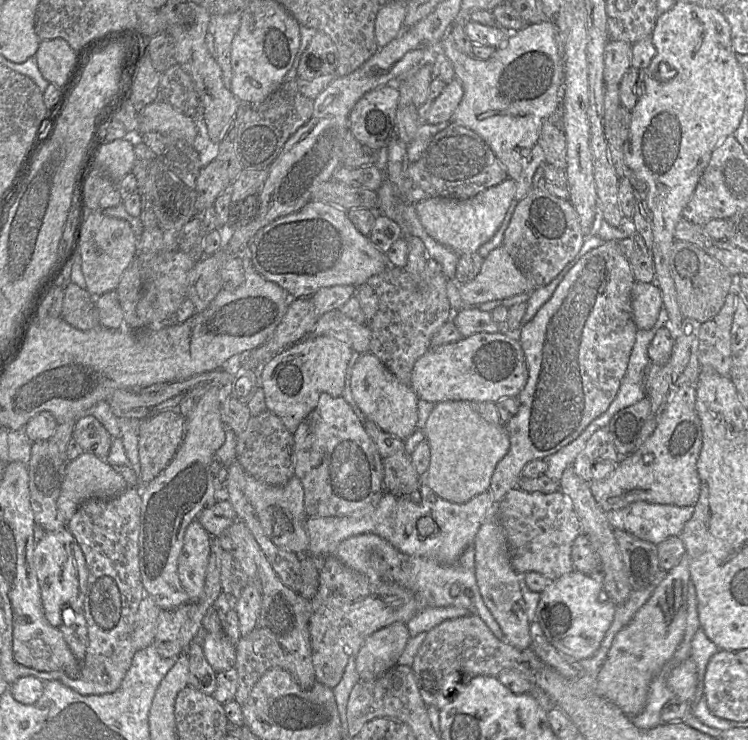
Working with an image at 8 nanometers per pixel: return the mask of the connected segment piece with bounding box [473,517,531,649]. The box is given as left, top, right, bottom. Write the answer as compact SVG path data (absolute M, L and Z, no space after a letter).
M490 517L480 526L474 542L475 574L484 604L501 627L503 639L517 649L531 647L530 622L519 586L519 574L513 569L509 548L502 526Z

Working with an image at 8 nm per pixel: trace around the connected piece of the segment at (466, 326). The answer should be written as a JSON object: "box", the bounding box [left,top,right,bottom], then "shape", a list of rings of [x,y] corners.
{"box":[450,306,506,337],"shape":[[[465,306],[459,311],[454,311],[450,320],[453,321],[463,337],[479,332],[506,331],[506,322],[505,324],[495,322],[490,312],[482,311],[476,306]]]}

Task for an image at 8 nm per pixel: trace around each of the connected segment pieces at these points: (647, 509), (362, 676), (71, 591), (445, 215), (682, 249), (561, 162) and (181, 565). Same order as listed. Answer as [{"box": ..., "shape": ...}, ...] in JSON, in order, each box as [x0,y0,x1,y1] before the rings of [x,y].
[{"box":[606,501,694,545],"shape":[[[638,501],[606,514],[614,530],[626,531],[658,545],[669,537],[680,536],[694,511],[694,506],[679,507]]]},{"box":[355,622,410,681],"shape":[[[394,622],[370,634],[355,656],[359,681],[374,681],[398,664],[410,635],[405,623]]]},{"box":[34,528,88,628],"shape":[[[64,528],[46,532],[37,541],[34,549],[34,565],[41,590],[44,615],[51,626],[59,628],[65,607],[71,608],[72,612],[83,609],[88,577],[84,554],[72,533]]]},{"box":[415,178,515,255],"shape":[[[507,178],[470,199],[431,198],[418,202],[415,209],[422,226],[431,237],[462,255],[477,252],[481,245],[495,235],[515,199],[515,191],[515,181]]]},{"box":[669,241,732,324],"shape":[[[674,241],[670,250],[669,269],[682,316],[695,319],[701,324],[719,313],[726,296],[732,291],[732,275],[728,270],[690,242]]]},{"box":[537,120,567,170],"shape":[[[552,120],[543,123],[537,144],[545,154],[545,163],[566,170],[567,144],[565,134],[560,125]]]},{"box":[178,520,212,602],"shape":[[[198,520],[187,527],[178,557],[178,575],[190,602],[201,596],[211,553],[212,536]]]}]

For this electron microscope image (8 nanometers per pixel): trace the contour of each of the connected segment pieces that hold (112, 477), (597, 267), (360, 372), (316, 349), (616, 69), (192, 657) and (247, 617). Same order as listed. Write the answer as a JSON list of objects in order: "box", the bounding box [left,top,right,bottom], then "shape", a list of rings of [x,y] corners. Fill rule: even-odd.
[{"box":[57,452,128,523],"shape":[[[84,452],[76,459],[68,461],[64,479],[57,499],[57,508],[66,523],[73,517],[80,505],[89,499],[112,499],[127,489],[128,484],[105,459]]]},{"box":[490,241,637,504],"shape":[[[605,241],[586,253],[564,276],[551,298],[546,301],[516,335],[523,350],[528,370],[524,388],[518,394],[518,411],[505,428],[510,448],[497,464],[490,483],[495,504],[518,486],[524,467],[537,459],[547,459],[574,441],[586,427],[610,406],[627,369],[635,343],[637,327],[633,319],[631,291],[634,277],[628,259],[618,241]]]},{"box":[352,353,419,441],"shape":[[[362,353],[352,371],[352,395],[367,419],[382,431],[405,441],[417,427],[419,397],[411,387],[402,383],[373,353]]]},{"box":[260,334,353,434],"shape":[[[331,334],[307,335],[276,354],[260,368],[260,386],[265,392],[267,409],[277,415],[292,434],[317,406],[322,393],[343,397],[346,371],[353,349],[338,337]]]},{"box":[604,40,632,85],"shape":[[[609,40],[604,49],[605,85],[620,84],[631,66],[632,45],[624,41]]]},{"box":[183,640,217,695],"shape":[[[192,640],[183,652],[189,659],[188,687],[204,694],[212,695],[217,687],[217,672],[207,661],[203,651],[203,641]]]},{"box":[234,582,262,636],"shape":[[[249,582],[241,591],[234,604],[239,618],[241,636],[246,636],[255,627],[262,604],[262,594],[258,584]]]}]

